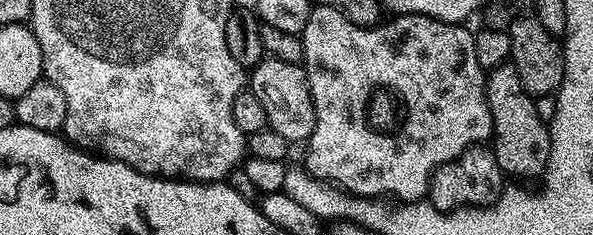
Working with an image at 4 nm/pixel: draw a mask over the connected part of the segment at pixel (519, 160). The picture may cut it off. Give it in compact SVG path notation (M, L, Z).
M505 63L487 70L484 94L488 96L488 110L492 116L490 152L498 159L498 167L509 178L539 178L550 155L549 126L538 117L534 100L522 87L516 68Z

